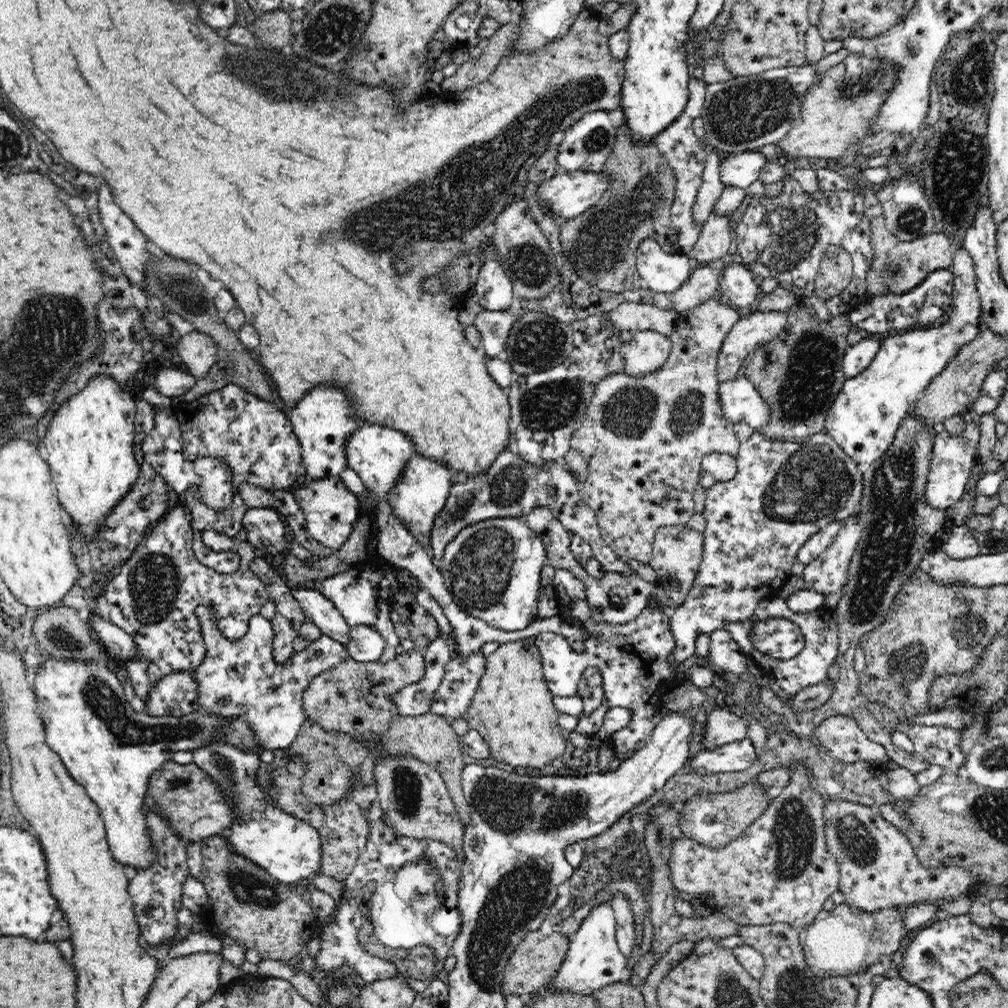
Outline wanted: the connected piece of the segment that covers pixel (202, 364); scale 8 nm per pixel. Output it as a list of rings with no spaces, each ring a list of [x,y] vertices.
[[[196,330],[180,337],[176,349],[188,373],[196,378],[204,377],[217,361],[216,342],[208,334]]]

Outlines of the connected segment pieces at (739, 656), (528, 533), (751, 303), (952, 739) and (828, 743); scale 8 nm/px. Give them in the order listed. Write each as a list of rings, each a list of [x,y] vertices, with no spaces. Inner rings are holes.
[[[726,629],[711,632],[708,656],[720,668],[741,676],[748,675],[748,658],[741,652],[740,646]]]
[[[521,517],[486,519],[463,528],[437,561],[445,588],[465,613],[496,629],[518,631],[531,624],[542,577],[549,572],[546,545]]]
[[[730,263],[722,270],[719,282],[723,300],[729,298],[738,309],[754,307],[761,296],[754,277],[744,264]]]
[[[914,724],[903,729],[903,731],[913,743],[915,751],[921,754],[926,762],[929,762],[930,765],[940,765],[948,775],[957,773],[959,768],[965,764],[961,751],[961,735],[964,734],[964,730]]]
[[[836,715],[822,720],[810,736],[832,752],[842,763],[856,761],[886,762],[886,749],[868,738],[852,717]]]

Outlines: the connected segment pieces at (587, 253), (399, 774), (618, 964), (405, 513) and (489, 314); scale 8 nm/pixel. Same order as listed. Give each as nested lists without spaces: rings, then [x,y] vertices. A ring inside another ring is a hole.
[[[626,121],[617,129],[612,152],[600,172],[609,176],[608,191],[582,215],[562,222],[562,250],[578,275],[590,285],[615,293],[635,290],[639,288],[639,276],[635,267],[636,253],[644,240],[654,240],[666,253],[683,253],[678,246],[677,230],[671,221],[676,178],[656,141],[637,144],[629,136]]]
[[[386,755],[375,762],[373,773],[384,824],[402,836],[438,840],[452,845],[456,859],[464,866],[463,836],[466,825],[457,815],[445,780],[437,769],[410,755]]]
[[[604,901],[594,905],[581,922],[580,928],[569,936],[566,958],[545,990],[589,995],[608,984],[627,982],[626,980],[630,981],[630,978],[631,971],[627,966],[627,958],[617,945],[614,909],[610,901]]]
[[[415,456],[414,459],[408,460],[396,486],[388,490],[386,501],[388,501],[388,506],[392,507],[392,515],[398,515],[402,523],[412,529],[412,533],[418,537],[420,543],[428,548],[430,553],[431,528],[436,515],[439,515],[440,509],[444,508],[450,487],[455,479],[454,472],[444,463],[428,457]]]
[[[484,309],[479,312],[474,325],[478,327],[487,358],[503,356],[505,344],[510,330],[518,316],[510,311],[488,311]]]

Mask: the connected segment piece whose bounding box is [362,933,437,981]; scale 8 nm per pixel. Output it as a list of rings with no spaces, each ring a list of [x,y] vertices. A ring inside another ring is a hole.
[[[374,933],[368,935],[368,940],[362,940],[362,944],[378,958],[392,961],[396,965],[399,974],[416,980],[432,980],[436,972],[436,955],[434,950],[426,945],[417,945],[412,948],[391,948],[383,945]]]

